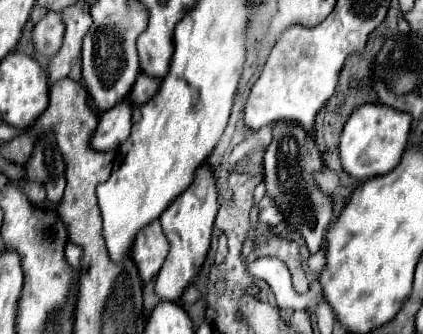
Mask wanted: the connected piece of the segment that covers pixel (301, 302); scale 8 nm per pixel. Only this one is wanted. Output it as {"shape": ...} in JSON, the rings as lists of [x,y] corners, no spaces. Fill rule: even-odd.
{"shape":[[[257,258],[247,266],[247,270],[253,278],[263,278],[271,286],[279,308],[301,310],[309,307],[305,294],[300,295],[293,290],[289,270],[279,258]]]}

